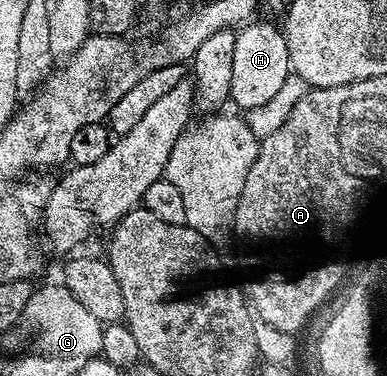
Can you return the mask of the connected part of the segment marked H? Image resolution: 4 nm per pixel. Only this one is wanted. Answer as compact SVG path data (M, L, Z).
M251 21L237 31L236 52L232 64L232 84L228 91L234 97L237 109L247 112L272 100L292 71L285 33L266 22Z

